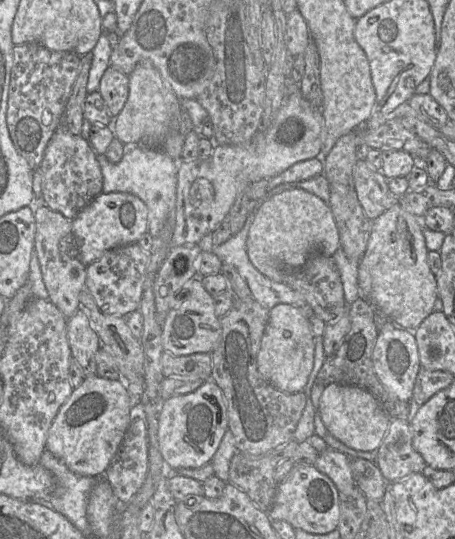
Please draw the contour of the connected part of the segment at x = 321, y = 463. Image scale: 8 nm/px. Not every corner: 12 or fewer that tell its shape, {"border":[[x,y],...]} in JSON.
{"border":[[328,448],[313,465],[341,493],[356,486],[346,454]]}

